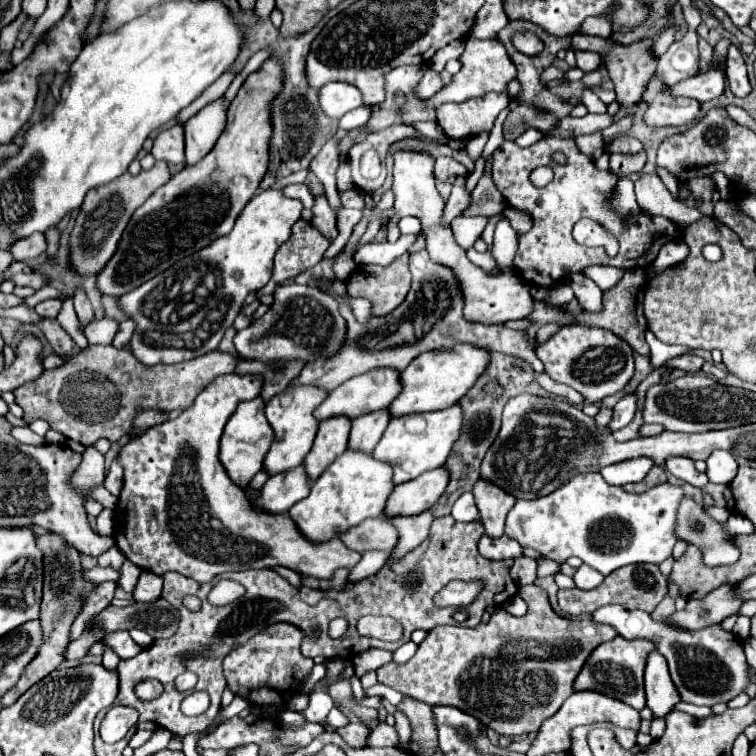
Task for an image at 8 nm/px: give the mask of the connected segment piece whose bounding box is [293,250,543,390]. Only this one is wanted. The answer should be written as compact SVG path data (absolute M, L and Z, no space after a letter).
M419 250L411 254L411 274L413 274L413 282L411 282L411 290L405 298L405 302L393 310L387 316L379 316L379 318L371 318L367 324L361 324L353 318L353 312L348 304L344 301L343 296L347 293L345 282L338 279L334 280L329 288L329 294L339 302L339 310L341 316L347 322L347 340L345 346L341 346L341 354L333 354L333 358L321 358L321 362L311 362L309 366L303 368L301 376L297 380L293 380L293 384L311 384L311 386L319 386L325 390L335 390L339 384L343 384L345 380L363 374L367 370L373 368L381 368L381 366L393 366L397 370L405 370L407 364L417 358L423 352L431 352L431 350L439 350L439 348L453 348L455 344L473 344L473 346L481 346L487 350L497 350L515 358L521 358L523 362L529 362L531 368L535 372L543 372L543 364L535 354L535 348L529 344L529 336L523 330L511 330L505 324L493 324L493 326L485 326L481 322L469 322L463 318L463 296L461 296L461 286L453 274L453 270L431 262L427 250Z

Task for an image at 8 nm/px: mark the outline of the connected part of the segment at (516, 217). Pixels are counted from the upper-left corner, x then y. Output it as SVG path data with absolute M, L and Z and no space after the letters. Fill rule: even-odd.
M507 207L503 214L509 219L511 226L518 234L527 233L533 226L529 215L516 208Z

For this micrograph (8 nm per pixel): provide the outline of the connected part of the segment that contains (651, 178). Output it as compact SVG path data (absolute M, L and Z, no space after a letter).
M657 174L639 176L639 180L635 182L635 194L641 210L645 210L647 214L665 216L677 224L691 224L705 216L697 208L675 200Z

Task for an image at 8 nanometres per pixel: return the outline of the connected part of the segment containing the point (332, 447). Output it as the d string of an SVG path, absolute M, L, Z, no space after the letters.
M327 418L321 422L313 448L305 458L305 470L311 480L317 480L323 470L347 450L351 418Z

